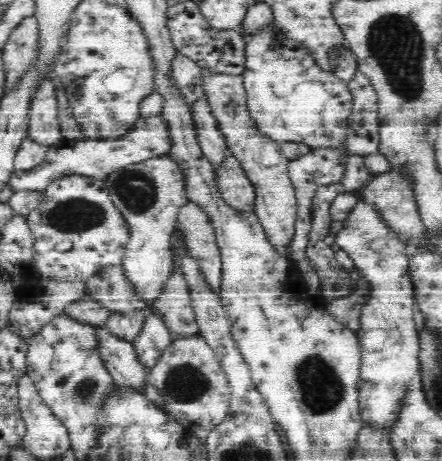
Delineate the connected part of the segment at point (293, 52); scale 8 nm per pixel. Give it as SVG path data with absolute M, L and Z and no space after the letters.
M273 23L260 34L252 36L247 43L244 87L248 100L248 111L257 130L277 143L299 142L307 146L332 146L342 148L341 142L347 136L347 116L351 112L351 93L345 82L337 79L331 72L323 72L315 61L297 43L285 39L273 27Z

